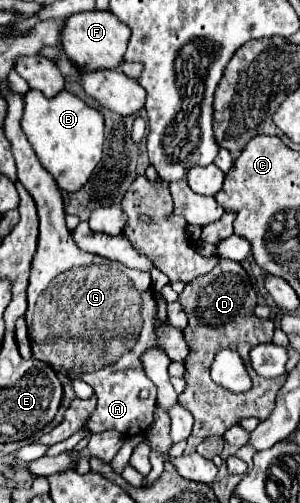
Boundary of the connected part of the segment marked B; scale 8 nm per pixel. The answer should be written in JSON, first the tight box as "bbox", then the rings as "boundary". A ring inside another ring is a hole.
{"bbox":[21,90,103,192],"boundary":[[[29,90],[25,94],[21,128],[37,152],[43,168],[53,174],[59,188],[65,192],[81,190],[103,156],[103,114],[67,90],[59,92],[55,98],[43,96],[39,90]]]}

